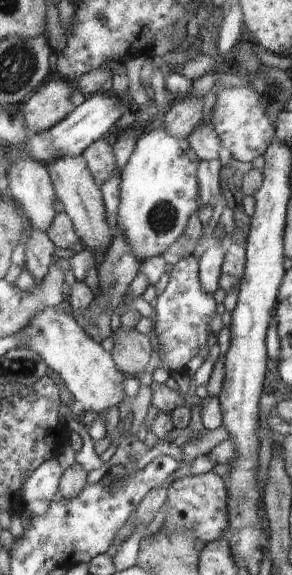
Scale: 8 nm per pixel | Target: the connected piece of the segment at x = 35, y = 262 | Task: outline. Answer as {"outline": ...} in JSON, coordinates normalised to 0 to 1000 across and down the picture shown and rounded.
{"outline":[[[110,398],[92,428],[92,466],[123,480],[130,494],[151,490],[192,445],[192,424],[151,400]]]}

